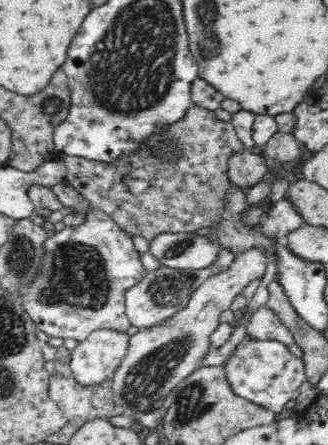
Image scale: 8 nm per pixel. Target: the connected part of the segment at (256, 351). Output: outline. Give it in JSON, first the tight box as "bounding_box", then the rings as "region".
{"bounding_box":[223,334,306,414],"region":[[[248,334],[226,360],[223,371],[236,396],[276,414],[282,412],[284,406],[292,405],[299,397],[298,388],[306,381],[304,361],[292,354],[284,343],[274,339],[256,339]]]}

